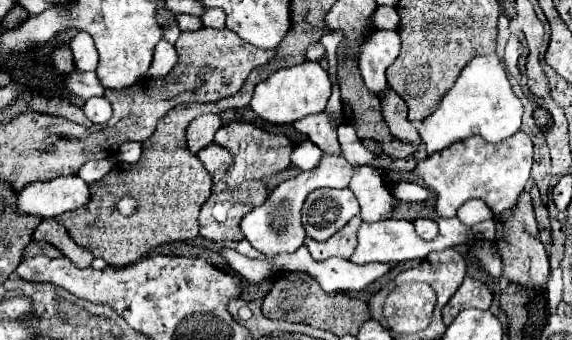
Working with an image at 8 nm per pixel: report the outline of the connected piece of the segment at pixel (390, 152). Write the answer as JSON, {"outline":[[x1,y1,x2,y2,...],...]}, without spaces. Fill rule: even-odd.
{"outline":[[339,66,337,74,339,74,339,86,341,86,341,100,343,100,345,124,353,126,355,132,357,132,357,136,361,140,369,138,369,140,379,142,383,146,383,152,387,156,391,156,391,158,407,158,407,156,411,156,415,152,413,144,405,144,405,142,401,142,401,140,397,140,397,138,391,136,391,132,389,132,389,128,387,128,385,120,383,120,383,114,381,114,381,102,377,100,377,96,373,96,367,90,367,86,365,86,359,70,353,68,353,66]]}

